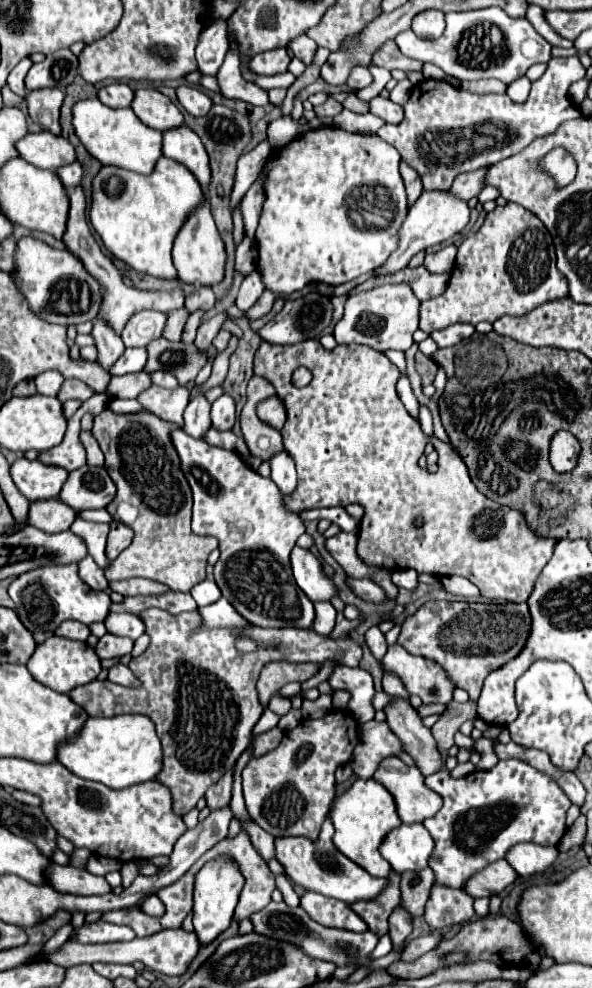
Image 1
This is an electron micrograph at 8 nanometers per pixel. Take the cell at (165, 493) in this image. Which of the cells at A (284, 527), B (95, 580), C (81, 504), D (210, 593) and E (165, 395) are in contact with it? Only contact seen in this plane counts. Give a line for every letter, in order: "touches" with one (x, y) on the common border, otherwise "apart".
A: touches (190, 489)
B: touches (104, 575)
C: touches (113, 483)
D: touches (197, 583)
E: touches (162, 417)

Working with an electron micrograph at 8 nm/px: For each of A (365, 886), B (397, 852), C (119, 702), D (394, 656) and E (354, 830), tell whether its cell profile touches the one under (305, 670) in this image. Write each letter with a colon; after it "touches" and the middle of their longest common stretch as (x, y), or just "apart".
A: apart
B: apart
C: touches (276, 661)
D: apart
E: apart

